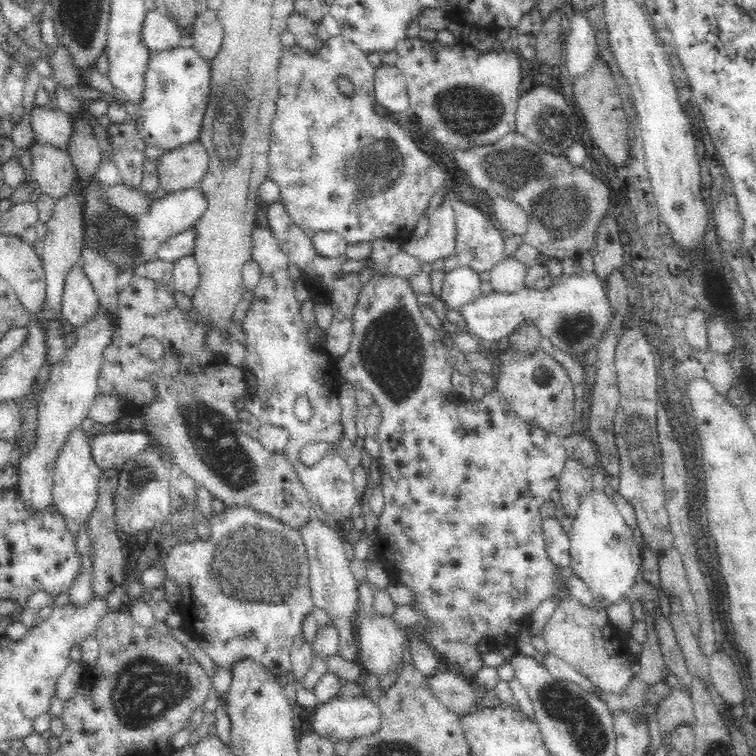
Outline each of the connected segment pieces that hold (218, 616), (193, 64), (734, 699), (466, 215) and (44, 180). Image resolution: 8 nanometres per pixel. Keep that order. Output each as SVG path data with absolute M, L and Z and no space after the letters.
M237 504L218 505L209 523L210 536L206 540L170 542L156 558L165 578L174 580L178 588L177 612L182 616L181 629L198 642L215 666L228 672L248 659L266 667L275 677L289 672L295 637L302 635L304 618L316 607L308 579L309 557L299 530Z
M189 44L162 50L148 49L144 66L144 88L140 92L138 114L130 122L144 144L169 151L198 141L210 80L209 60L203 59Z
M714 651L709 658L708 680L722 702L730 708L744 703L742 682L736 670L730 657L722 651Z
M452 197L452 208L454 209L457 222L457 237L455 246L455 258L458 266L470 267L476 274L486 272L494 268L506 257L504 238L499 230L492 225L492 218L489 218L481 209L468 205L459 198Z
M38 140L26 149L32 157L31 174L40 186L41 192L54 198L62 198L64 192L74 182L74 167L72 167L67 152L50 144L44 145Z

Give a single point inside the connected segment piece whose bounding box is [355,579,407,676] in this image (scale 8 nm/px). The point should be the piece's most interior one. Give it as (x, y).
(382, 642)

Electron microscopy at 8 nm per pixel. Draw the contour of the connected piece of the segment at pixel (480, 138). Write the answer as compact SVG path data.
M406 37L404 40L398 41L395 46L395 51L398 54L397 61L394 63L398 70L404 76L407 82L407 91L409 94L409 108L410 113L417 116L420 124L426 128L429 136L434 136L432 140L440 140L440 142L448 149L454 148L467 148L468 146L482 146L489 145L496 142L499 138L502 138L508 132L515 130L515 112L517 110L517 100L519 99L519 91L521 90L521 65L518 60L518 56L515 50L511 47L506 48L503 51L488 51L482 52L474 50L470 46L457 46L453 45L442 45L436 39L433 41L427 41L421 37Z

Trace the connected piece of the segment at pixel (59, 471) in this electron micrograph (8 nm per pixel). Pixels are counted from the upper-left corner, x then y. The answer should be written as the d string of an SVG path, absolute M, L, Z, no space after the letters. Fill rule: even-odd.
M82 426L66 432L64 442L60 444L60 450L54 460L54 508L62 515L74 520L86 520L89 518L94 502L97 499L97 483L101 476L101 468L96 464L92 454L92 438L88 432L84 432Z

